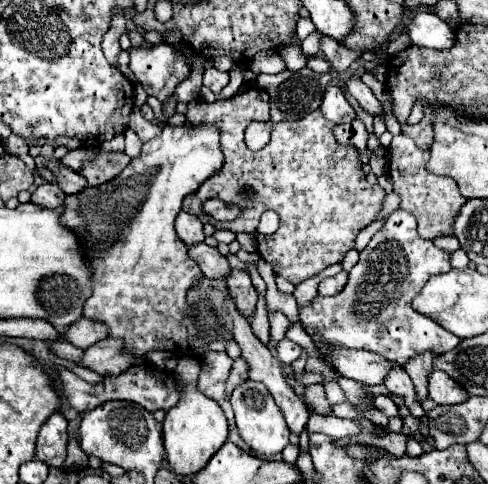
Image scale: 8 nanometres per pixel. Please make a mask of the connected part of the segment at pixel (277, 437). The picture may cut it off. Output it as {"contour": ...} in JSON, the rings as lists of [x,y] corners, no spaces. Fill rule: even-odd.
{"contour":[[[246,380],[244,384],[240,384],[232,396],[230,396],[230,402],[232,402],[232,408],[234,408],[234,420],[236,420],[236,426],[238,426],[238,432],[242,436],[242,440],[260,456],[264,458],[272,458],[276,454],[280,454],[284,450],[284,446],[288,444],[288,426],[286,426],[286,420],[284,416],[280,414],[280,408],[276,406],[274,398],[270,396],[268,388],[260,382],[252,382],[252,380]]]}

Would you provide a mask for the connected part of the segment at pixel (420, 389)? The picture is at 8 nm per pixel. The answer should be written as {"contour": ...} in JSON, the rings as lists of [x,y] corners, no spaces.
{"contour":[[[424,352],[424,354],[420,354],[420,356],[414,356],[414,358],[404,366],[404,370],[408,372],[408,376],[412,378],[412,382],[414,382],[414,386],[416,386],[416,392],[418,392],[418,400],[420,400],[420,402],[424,402],[424,400],[428,398],[426,376],[428,376],[428,372],[430,372],[430,368],[432,368],[432,360],[434,360],[434,358],[436,358],[434,354]]]}

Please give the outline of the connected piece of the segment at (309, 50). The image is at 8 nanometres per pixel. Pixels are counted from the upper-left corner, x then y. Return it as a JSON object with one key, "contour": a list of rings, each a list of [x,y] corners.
{"contour":[[[314,31],[308,38],[302,42],[302,52],[306,56],[317,56],[320,52],[320,38],[322,34],[319,31]]]}

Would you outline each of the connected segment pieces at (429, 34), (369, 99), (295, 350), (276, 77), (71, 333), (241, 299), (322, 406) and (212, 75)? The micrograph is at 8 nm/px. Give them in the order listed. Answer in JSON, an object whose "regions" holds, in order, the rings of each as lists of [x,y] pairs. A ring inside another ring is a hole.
{"regions":[[[[418,12],[412,18],[408,32],[412,44],[436,48],[436,50],[448,50],[456,40],[456,30],[430,12]]],[[[350,78],[350,80],[344,82],[344,86],[346,86],[346,90],[358,100],[360,108],[362,108],[364,112],[368,112],[372,118],[378,116],[378,114],[382,114],[382,106],[380,106],[378,98],[372,94],[372,90],[370,90],[360,78]]],[[[284,338],[284,340],[278,342],[278,360],[280,360],[280,362],[292,364],[300,354],[302,354],[302,348],[300,348],[298,344],[290,342],[288,338]]],[[[302,68],[298,72],[284,70],[280,74],[260,74],[256,78],[256,84],[258,84],[258,88],[266,90],[268,96],[270,96],[272,122],[280,122],[280,120],[300,120],[306,114],[318,110],[320,104],[322,104],[322,96],[324,96],[328,78],[312,72],[310,68]]],[[[80,318],[76,324],[72,324],[72,328],[68,328],[64,332],[64,336],[70,344],[76,344],[78,348],[86,350],[92,344],[96,344],[98,340],[108,338],[108,326],[104,322],[98,322],[98,320]]],[[[232,270],[232,276],[228,278],[226,288],[230,292],[230,298],[236,304],[236,310],[242,316],[246,316],[246,320],[248,320],[254,314],[256,300],[258,300],[258,294],[256,294],[256,290],[252,286],[250,276],[244,270]]],[[[320,384],[308,386],[306,392],[304,392],[304,400],[306,400],[310,412],[314,412],[314,414],[324,414],[324,416],[330,416],[330,414],[332,414],[332,404],[326,400],[324,386],[320,386]]],[[[208,68],[204,72],[204,86],[208,86],[214,94],[220,94],[222,88],[230,82],[230,76],[228,72],[222,72],[222,70],[216,70],[216,68]]]]}

